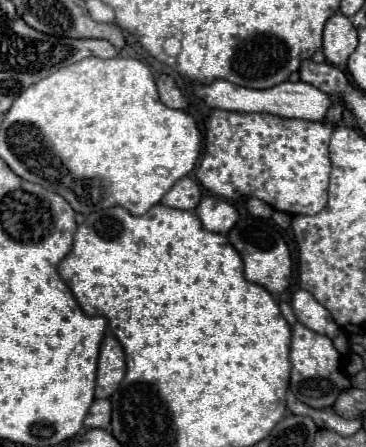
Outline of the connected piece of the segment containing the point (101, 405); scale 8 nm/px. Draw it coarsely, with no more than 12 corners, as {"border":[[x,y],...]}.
{"border":[[94,400],[86,428],[110,426],[110,400]]}

